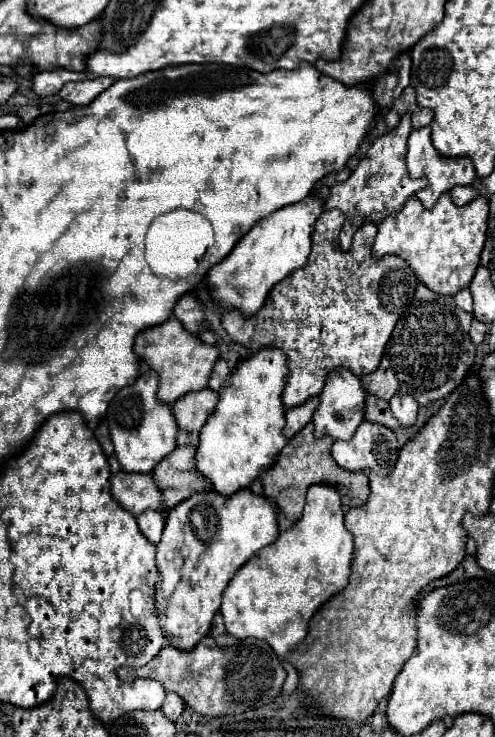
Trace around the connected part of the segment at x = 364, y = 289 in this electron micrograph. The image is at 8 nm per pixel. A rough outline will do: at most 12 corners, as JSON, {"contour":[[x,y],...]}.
{"contour":[[324,211],[308,263],[264,307],[222,315],[234,343],[282,349],[284,405],[380,365],[418,285],[396,255],[350,251]]}

